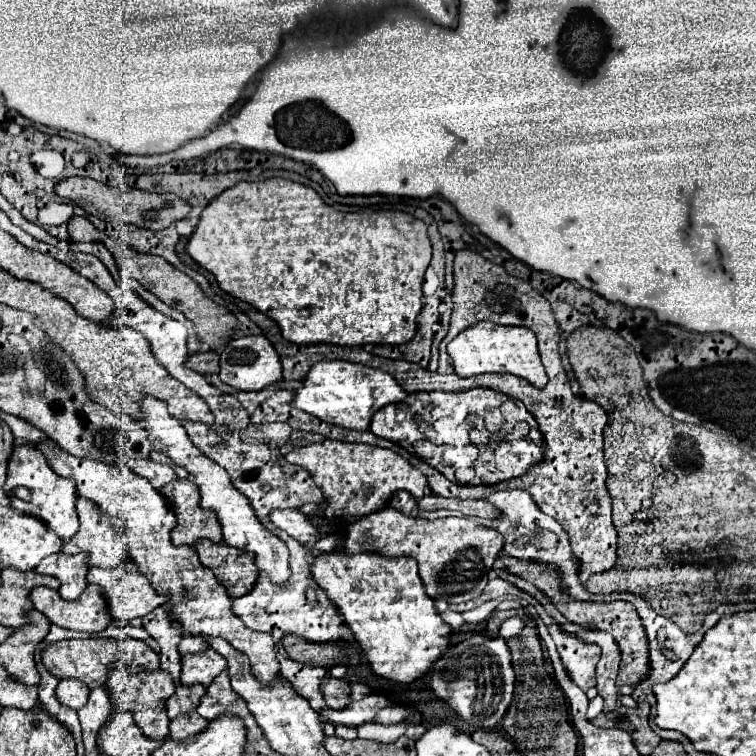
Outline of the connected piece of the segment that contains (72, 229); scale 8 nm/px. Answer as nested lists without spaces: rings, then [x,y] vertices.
[[[72,217],[68,221],[68,233],[72,241],[84,241],[84,243],[92,243],[92,241],[102,241],[102,233],[86,219],[86,217]]]

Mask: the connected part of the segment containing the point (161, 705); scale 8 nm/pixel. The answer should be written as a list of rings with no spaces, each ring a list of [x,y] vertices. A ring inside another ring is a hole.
[[[116,669],[110,673],[106,681],[108,689],[112,691],[112,705],[118,711],[130,711],[134,715],[136,725],[142,729],[142,733],[150,739],[166,739],[170,735],[168,729],[168,715],[166,715],[166,699],[174,693],[174,683],[170,673],[164,671],[150,671],[150,673],[128,673],[126,669]]]

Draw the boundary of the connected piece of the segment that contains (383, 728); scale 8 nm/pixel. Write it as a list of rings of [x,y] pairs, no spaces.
[[[376,721],[364,723],[358,727],[358,737],[360,739],[370,739],[378,743],[394,743],[400,735],[406,733],[406,723],[392,723],[392,725],[380,725]]]

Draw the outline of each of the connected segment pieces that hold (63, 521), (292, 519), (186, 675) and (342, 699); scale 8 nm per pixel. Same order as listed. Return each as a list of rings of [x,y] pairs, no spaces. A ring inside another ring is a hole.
[[[22,443],[16,445],[12,455],[10,455],[10,465],[8,465],[8,479],[4,485],[4,491],[8,491],[8,495],[12,495],[14,499],[14,507],[18,507],[20,511],[34,515],[38,519],[42,519],[42,523],[50,525],[50,529],[62,539],[68,541],[70,537],[74,537],[74,533],[78,531],[78,515],[76,515],[76,485],[74,481],[60,477],[58,473],[52,471],[52,467],[48,465],[46,457],[30,443]],[[16,487],[28,487],[32,497],[30,501],[22,501],[18,497],[12,495],[12,491]]]
[[[278,509],[278,511],[272,511],[270,519],[272,519],[272,523],[276,527],[284,529],[290,537],[300,541],[302,545],[316,543],[322,537],[320,529],[316,525],[312,525],[312,521],[304,513],[296,511],[296,509],[282,509],[282,511]]]
[[[206,649],[192,655],[182,655],[182,673],[180,681],[182,685],[194,685],[202,683],[204,687],[210,685],[210,681],[226,669],[226,659],[220,657],[214,649]]]
[[[328,679],[328,683],[322,687],[326,705],[330,709],[344,709],[350,703],[350,685],[344,679]]]

